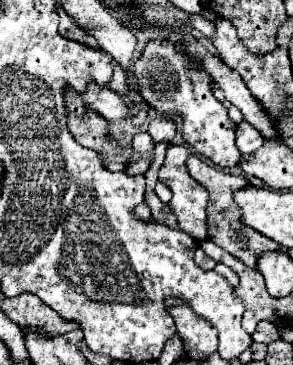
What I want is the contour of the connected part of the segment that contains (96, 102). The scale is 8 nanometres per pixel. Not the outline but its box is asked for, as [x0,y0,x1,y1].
[82,85,130,123]

